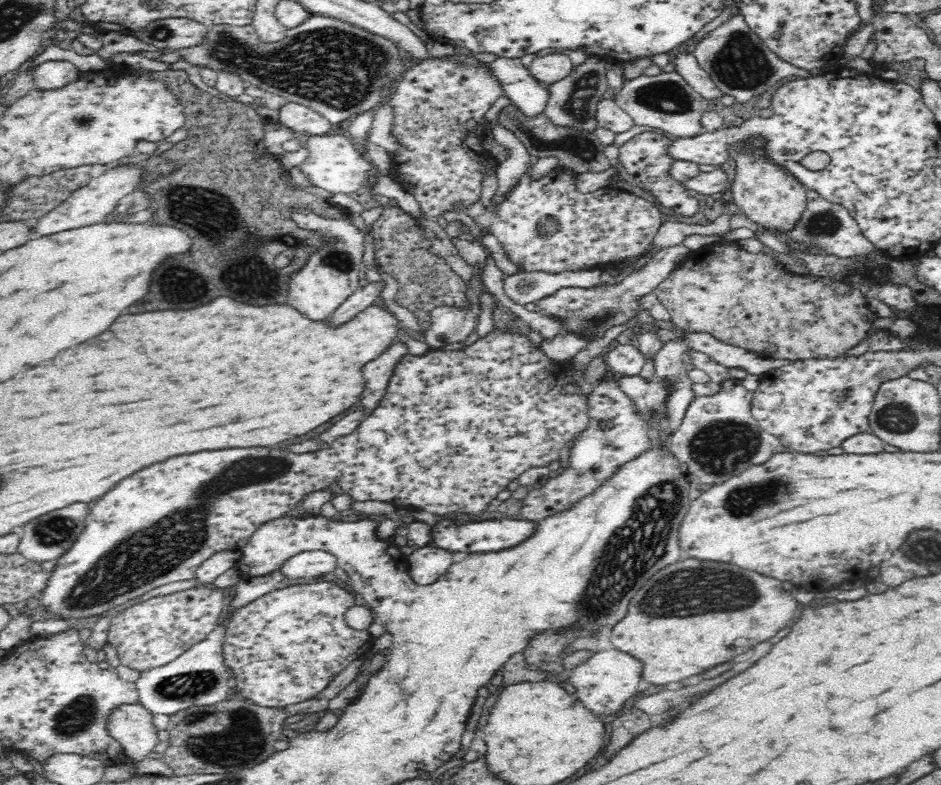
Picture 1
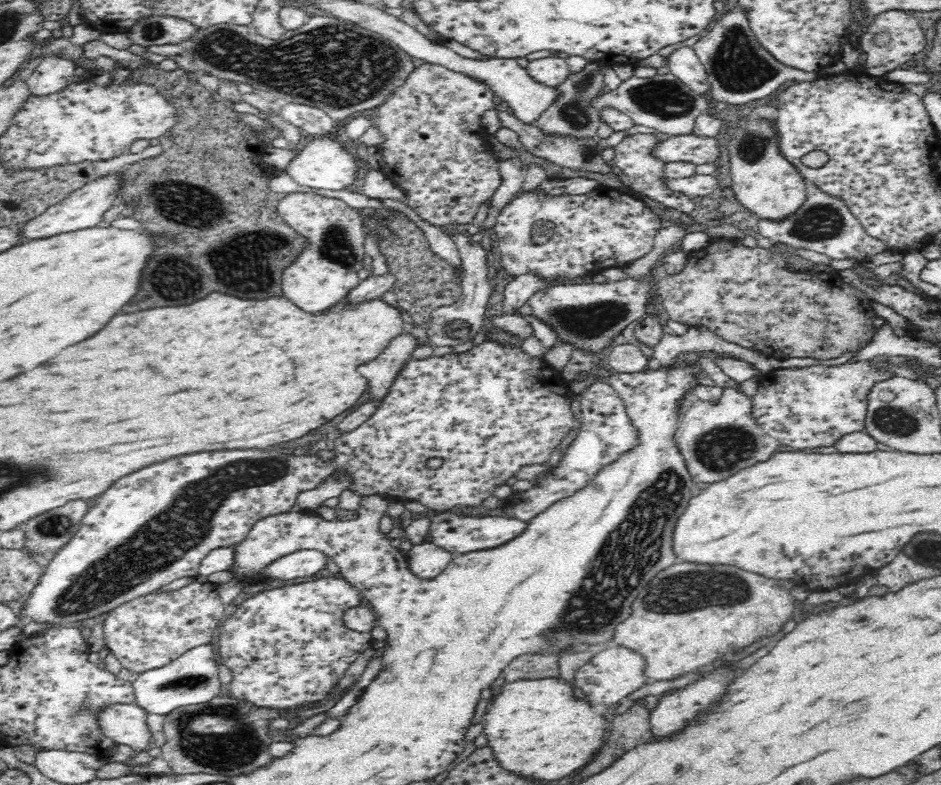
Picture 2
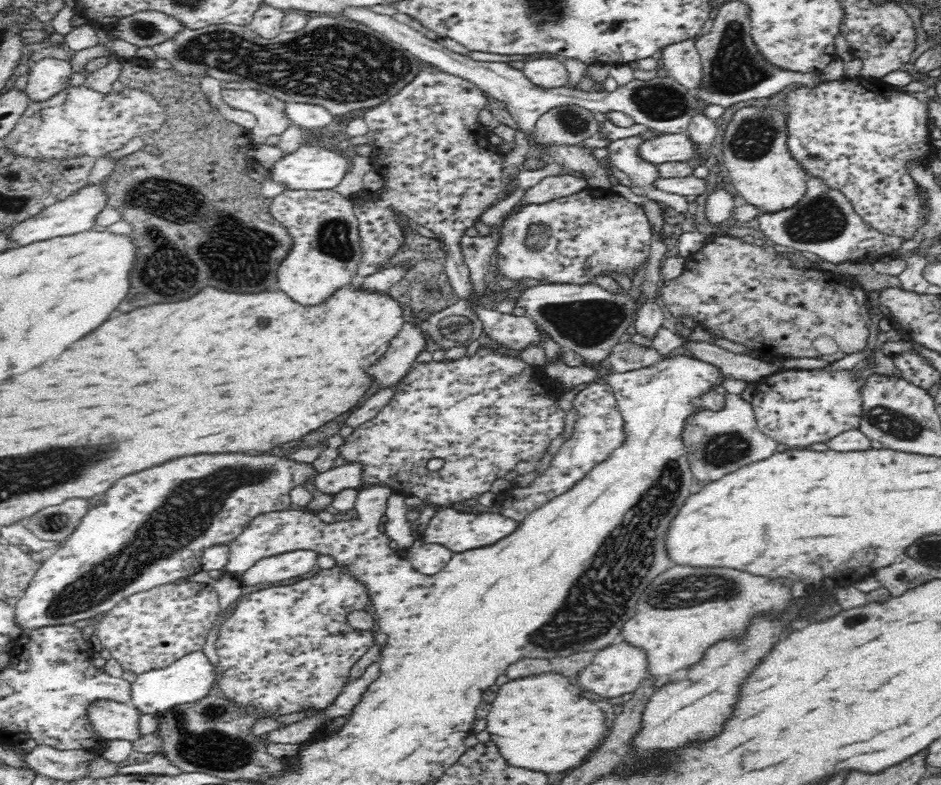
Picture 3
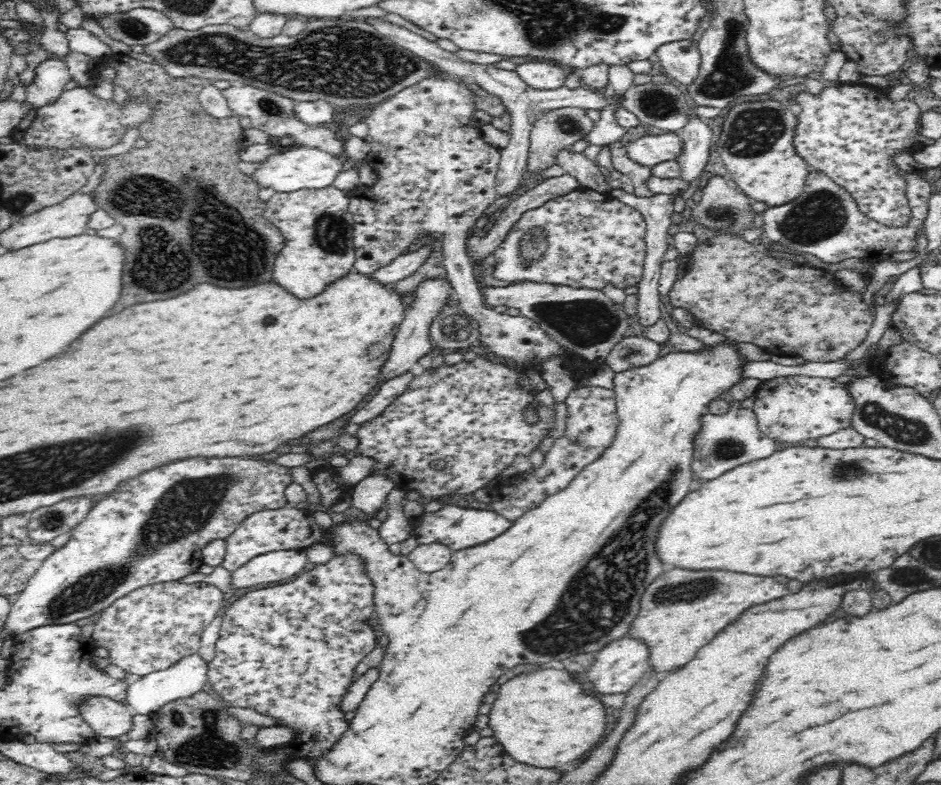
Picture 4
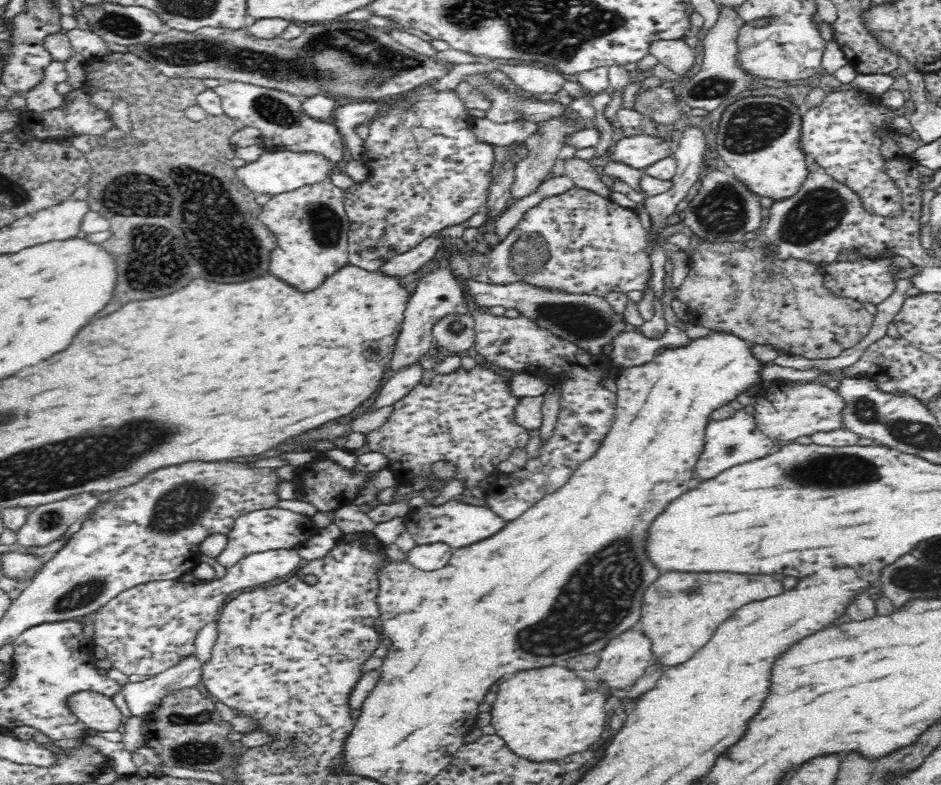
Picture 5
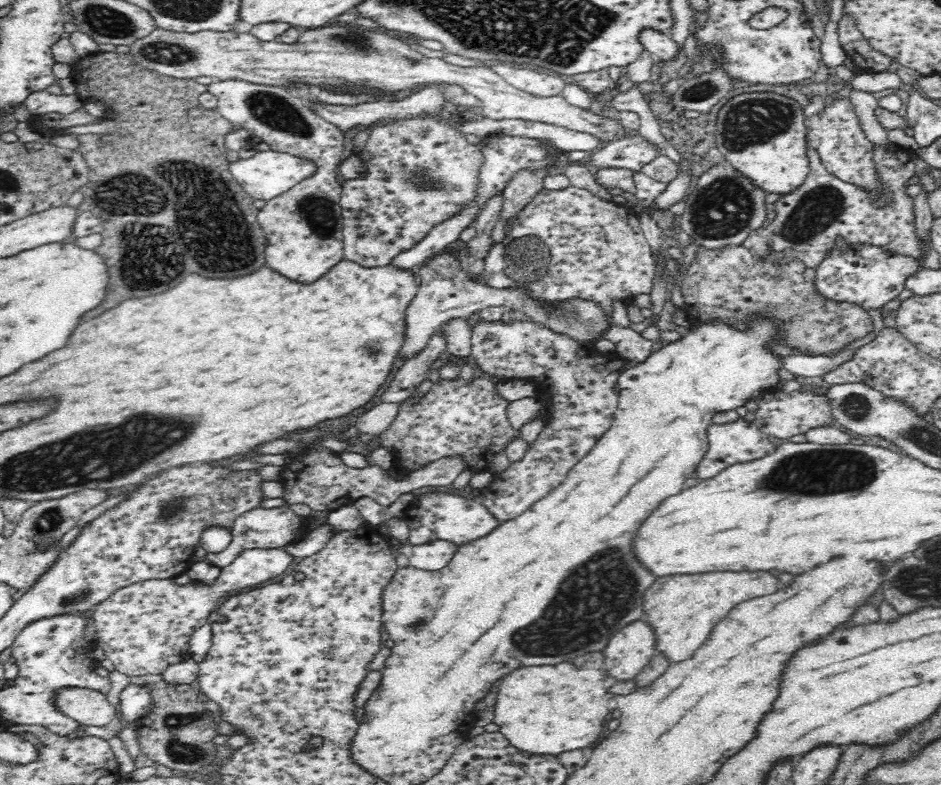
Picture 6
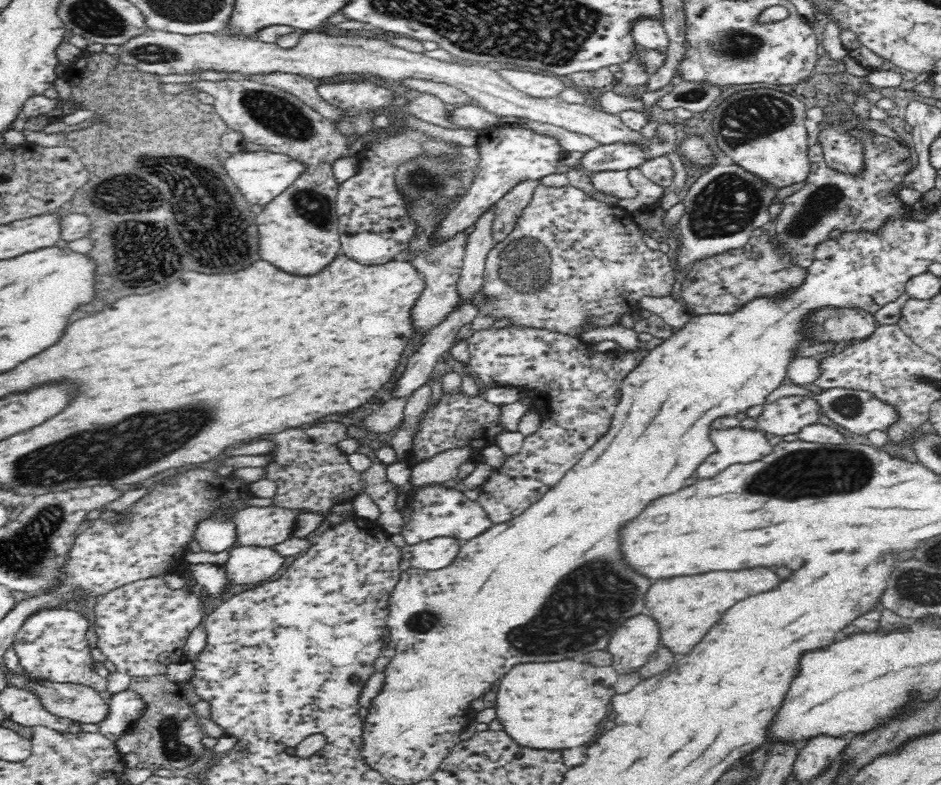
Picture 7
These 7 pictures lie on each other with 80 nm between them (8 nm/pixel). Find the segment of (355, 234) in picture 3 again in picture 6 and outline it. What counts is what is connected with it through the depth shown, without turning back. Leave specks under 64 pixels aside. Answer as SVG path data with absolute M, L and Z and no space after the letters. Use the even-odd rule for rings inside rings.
M214 80L206 88L218 99L216 112L236 128L252 131L254 143L264 142L270 145L270 150L300 155L318 163L318 172L312 178L267 200L257 214L268 237L268 268L298 285L314 285L332 266L345 259L340 206L342 185L336 178L338 166L351 151L349 136L316 114L294 90L242 80Z

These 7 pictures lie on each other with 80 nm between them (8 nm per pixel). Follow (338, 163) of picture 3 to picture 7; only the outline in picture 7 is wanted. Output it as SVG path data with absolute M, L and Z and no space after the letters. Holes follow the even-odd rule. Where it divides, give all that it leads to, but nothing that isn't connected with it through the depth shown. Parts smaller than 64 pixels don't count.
M267 150L238 152L226 155L223 162L226 172L238 186L250 204L264 206L284 190L292 186L308 170L308 165L289 154L273 153Z

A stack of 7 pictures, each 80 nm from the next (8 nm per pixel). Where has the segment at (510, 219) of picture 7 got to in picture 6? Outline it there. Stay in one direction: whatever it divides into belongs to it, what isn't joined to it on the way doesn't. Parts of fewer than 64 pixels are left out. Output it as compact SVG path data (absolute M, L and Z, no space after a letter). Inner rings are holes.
M548 138L539 139L539 144L545 152L545 163L543 167L537 169L521 168L517 170L507 182L504 193L504 204L502 204L502 212L498 216L491 232L491 240L499 243L508 230L505 230L505 222L512 217L518 216L518 212L522 210L532 199L543 189L543 180L550 173L555 171L554 159L560 153L556 143Z

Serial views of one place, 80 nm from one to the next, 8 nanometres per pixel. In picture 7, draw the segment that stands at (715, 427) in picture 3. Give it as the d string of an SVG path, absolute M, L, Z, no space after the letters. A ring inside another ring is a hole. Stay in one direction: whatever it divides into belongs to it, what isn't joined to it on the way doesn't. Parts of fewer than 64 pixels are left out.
M738 425L725 429L710 430L710 440L716 448L700 466L698 476L700 478L712 478L724 468L732 464L746 464L764 458L772 454L773 446L770 445L769 436L760 429L748 430Z

